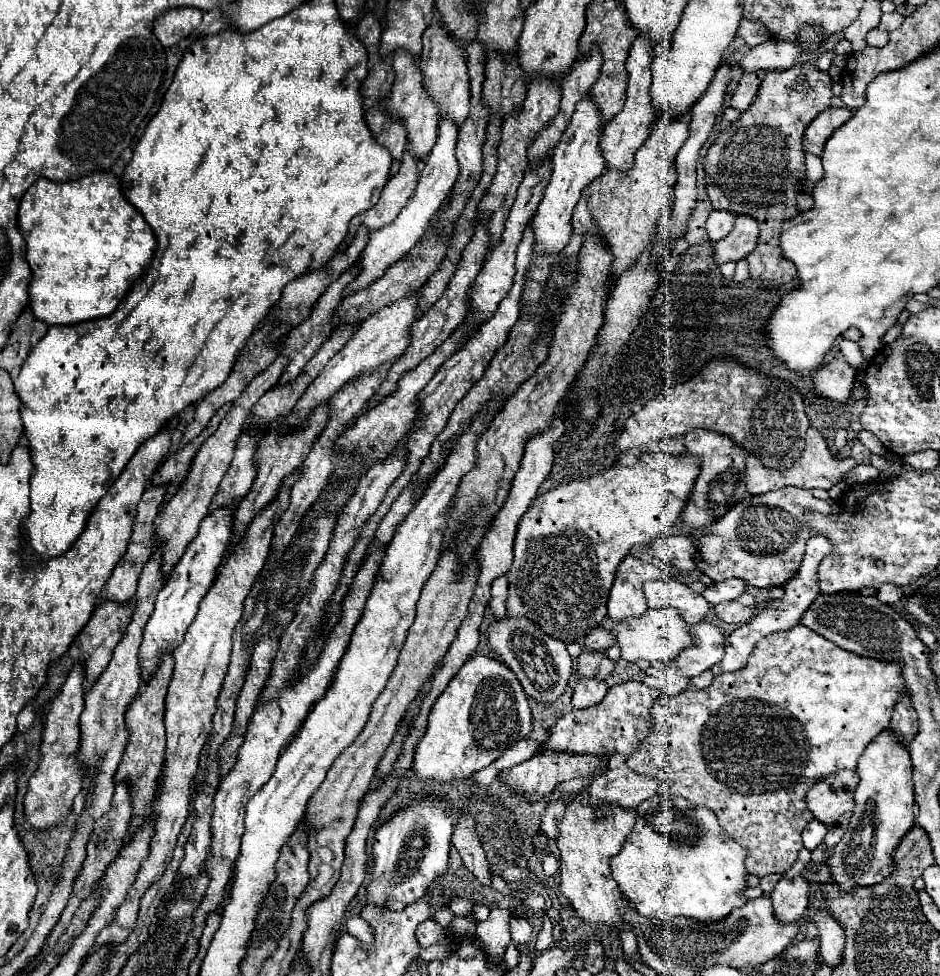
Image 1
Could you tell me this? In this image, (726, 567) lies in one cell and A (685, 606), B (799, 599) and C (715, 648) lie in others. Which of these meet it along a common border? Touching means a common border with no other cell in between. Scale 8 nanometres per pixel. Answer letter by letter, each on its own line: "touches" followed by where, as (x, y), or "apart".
A: apart
B: touches (801, 560)
C: apart

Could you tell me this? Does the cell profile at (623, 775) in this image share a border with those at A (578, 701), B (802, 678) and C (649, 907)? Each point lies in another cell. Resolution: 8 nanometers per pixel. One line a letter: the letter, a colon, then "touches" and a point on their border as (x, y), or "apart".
A: apart
B: touches (643, 774)
C: touches (647, 799)

